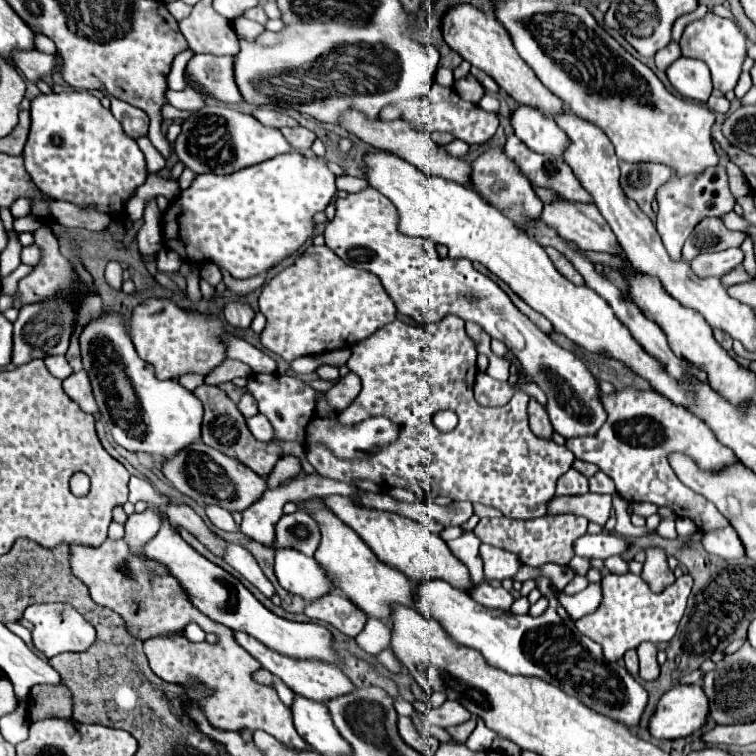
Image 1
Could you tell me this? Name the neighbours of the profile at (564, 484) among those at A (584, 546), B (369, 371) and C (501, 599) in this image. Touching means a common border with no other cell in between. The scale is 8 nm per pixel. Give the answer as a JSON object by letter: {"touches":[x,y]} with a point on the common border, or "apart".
{"A":"apart","B":{"touches":[557,480]},"C":"apart"}

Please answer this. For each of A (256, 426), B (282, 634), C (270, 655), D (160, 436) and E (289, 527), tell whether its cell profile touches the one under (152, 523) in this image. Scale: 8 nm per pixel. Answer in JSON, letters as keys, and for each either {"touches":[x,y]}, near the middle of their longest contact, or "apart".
{"A":"apart","B":{"touches":[155,535]},"C":"apart","D":"apart","E":"apart"}

